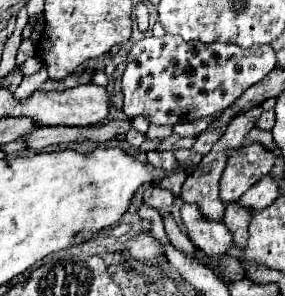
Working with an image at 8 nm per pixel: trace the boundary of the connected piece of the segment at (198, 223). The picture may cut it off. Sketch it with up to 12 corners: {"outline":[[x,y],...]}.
{"outline":[[182,206],[190,240],[208,256],[234,246],[220,222],[204,222],[196,206]]}

